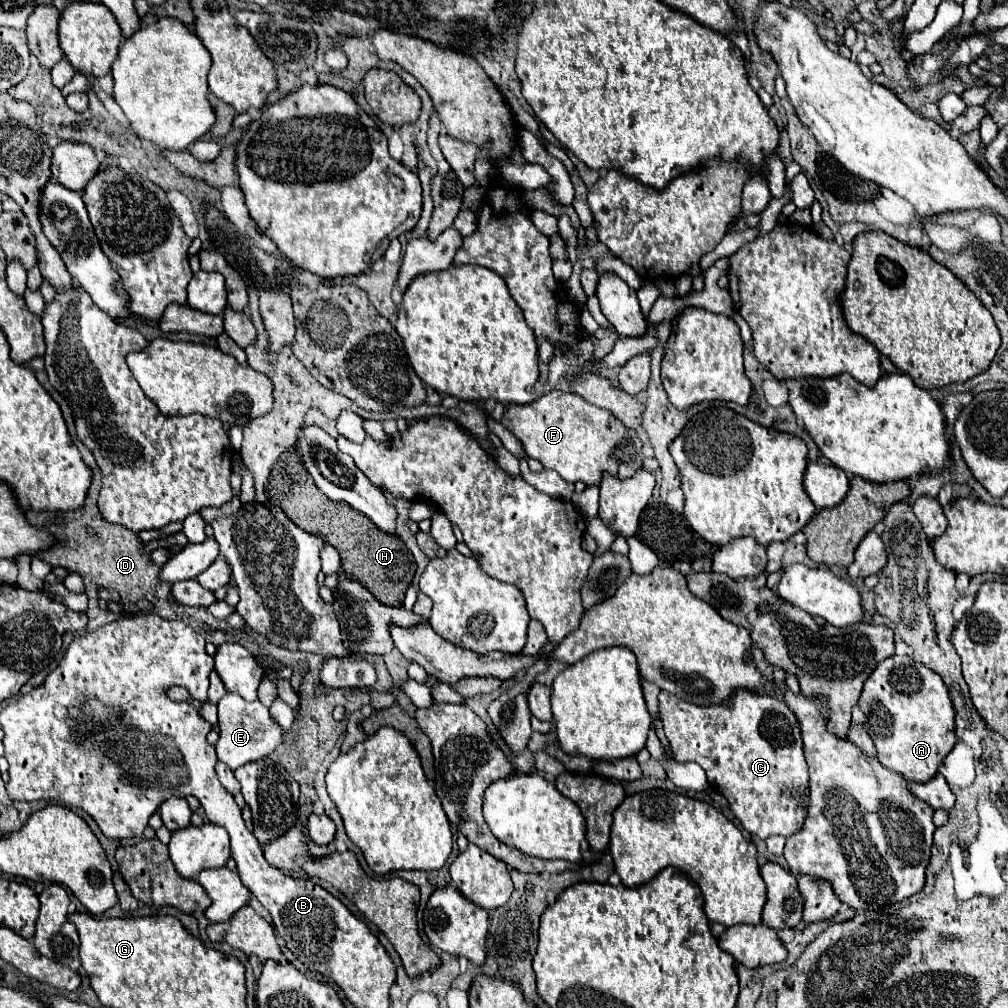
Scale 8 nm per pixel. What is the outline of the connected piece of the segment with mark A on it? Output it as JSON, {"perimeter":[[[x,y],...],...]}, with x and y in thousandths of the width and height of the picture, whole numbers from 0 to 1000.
{"perimeter":[[[892,651],[876,655],[858,675],[852,700],[862,712],[858,720],[870,742],[872,756],[900,774],[924,774],[949,736],[941,685],[932,669],[912,657],[898,657]]]}

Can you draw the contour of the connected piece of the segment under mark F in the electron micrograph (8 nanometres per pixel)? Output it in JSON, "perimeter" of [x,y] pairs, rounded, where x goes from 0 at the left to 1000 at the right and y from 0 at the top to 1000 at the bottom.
{"perimeter":[[[547,387],[521,403],[505,401],[497,415],[497,421],[519,438],[525,454],[533,454],[539,460],[539,464],[543,464],[543,466],[553,466],[553,470],[563,478],[576,476],[582,482],[592,482],[596,478],[598,470],[606,470],[614,476],[620,476],[620,474],[626,474],[630,468],[634,468],[634,464],[638,462],[636,437],[630,431],[630,427],[618,423],[604,407],[592,405],[566,389]]]}

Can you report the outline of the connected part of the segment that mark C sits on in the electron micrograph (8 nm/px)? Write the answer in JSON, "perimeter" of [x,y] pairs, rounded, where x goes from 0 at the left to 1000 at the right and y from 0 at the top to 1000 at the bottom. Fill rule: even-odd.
{"perimeter":[[[656,687],[654,688],[654,706],[660,722],[660,730],[664,734],[664,742],[672,756],[691,756],[699,768],[701,776],[721,792],[725,806],[735,813],[737,821],[743,827],[753,831],[763,831],[767,827],[785,829],[795,823],[801,812],[801,758],[797,752],[797,736],[791,720],[789,708],[777,700],[767,690],[731,687],[721,698],[715,700],[691,700],[672,692],[670,688]],[[779,782],[793,786],[793,790],[779,790]]]}

